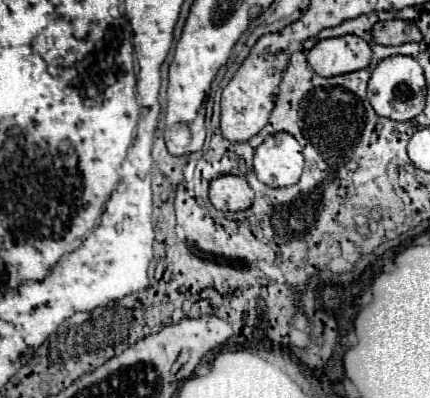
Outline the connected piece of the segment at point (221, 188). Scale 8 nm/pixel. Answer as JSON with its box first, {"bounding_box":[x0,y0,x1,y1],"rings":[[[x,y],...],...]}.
{"bounding_box":[209,176,253,210],"rings":[[[217,176],[209,184],[209,200],[217,210],[245,210],[253,204],[253,190],[243,176]]]}

